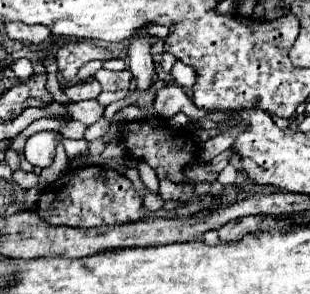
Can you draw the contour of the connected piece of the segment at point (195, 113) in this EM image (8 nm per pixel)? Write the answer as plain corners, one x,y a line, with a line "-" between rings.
165,85
163,89
157,91
155,111
165,119
171,119
175,113
185,113
193,121
207,115
207,111
195,107
195,103
187,97
187,93
179,85

